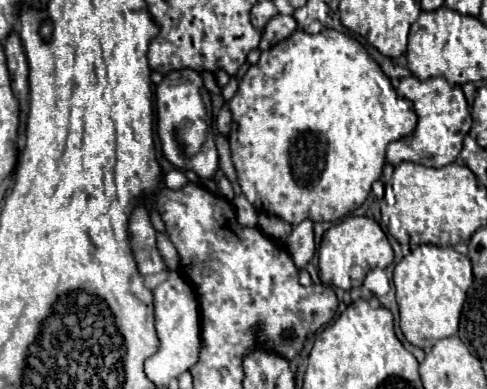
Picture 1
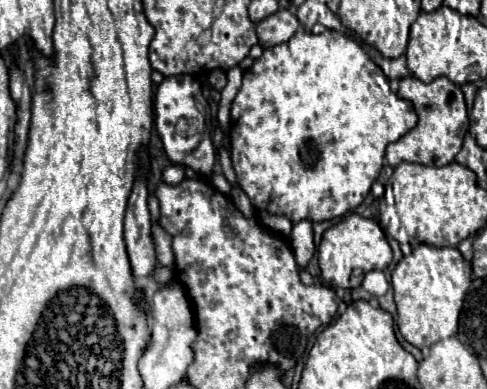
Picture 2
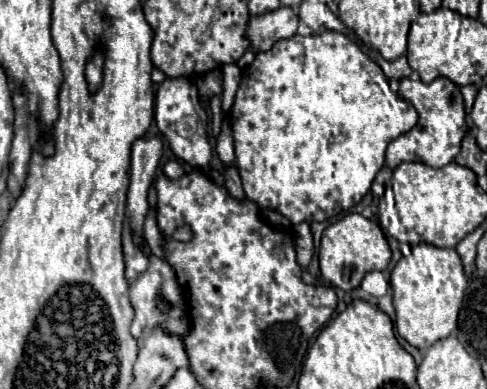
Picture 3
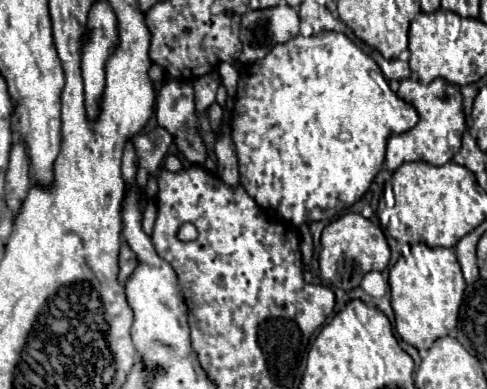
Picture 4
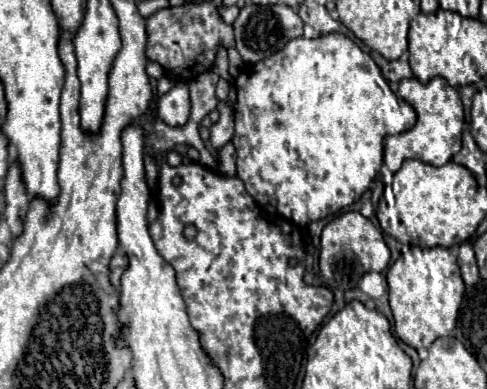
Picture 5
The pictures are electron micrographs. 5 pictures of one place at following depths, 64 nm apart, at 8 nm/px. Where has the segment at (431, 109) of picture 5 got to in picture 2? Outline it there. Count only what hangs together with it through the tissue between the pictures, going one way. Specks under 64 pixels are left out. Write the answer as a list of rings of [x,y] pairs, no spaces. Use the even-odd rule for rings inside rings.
[[[406,76],[400,80],[400,98],[408,98],[418,114],[418,124],[400,140],[388,144],[386,148],[386,162],[394,168],[400,162],[418,162],[424,166],[446,166],[450,164],[462,148],[464,134],[468,132],[468,112],[464,104],[464,94],[460,86],[450,82],[448,78],[440,76],[432,82],[422,82],[414,76]]]

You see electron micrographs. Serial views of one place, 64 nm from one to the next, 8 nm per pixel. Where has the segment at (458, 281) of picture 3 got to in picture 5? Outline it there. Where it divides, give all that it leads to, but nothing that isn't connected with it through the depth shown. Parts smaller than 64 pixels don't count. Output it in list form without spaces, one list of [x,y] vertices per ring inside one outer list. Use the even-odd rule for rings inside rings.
[[[412,246],[388,268],[386,280],[388,280],[390,308],[394,316],[394,330],[404,344],[416,350],[430,348],[430,344],[436,338],[448,336],[454,330],[458,308],[464,296],[464,282],[460,276],[454,250],[442,246],[434,248]]]

